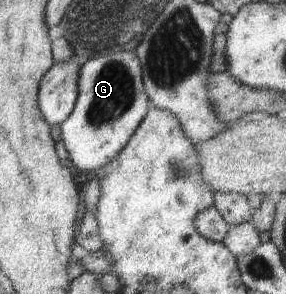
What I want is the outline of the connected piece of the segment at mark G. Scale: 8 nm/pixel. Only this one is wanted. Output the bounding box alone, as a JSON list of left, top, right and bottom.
[60,51,151,175]

